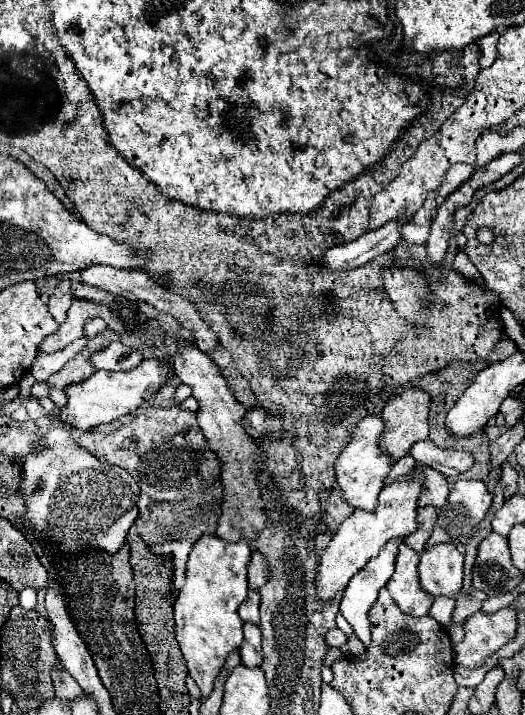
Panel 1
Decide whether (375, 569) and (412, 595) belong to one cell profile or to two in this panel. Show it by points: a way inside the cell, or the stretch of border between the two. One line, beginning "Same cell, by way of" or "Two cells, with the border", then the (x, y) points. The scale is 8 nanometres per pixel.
Two cells, with the border (385, 587), (385, 585), (388, 583), (388, 580), (390, 580), (392, 574), (394, 573), (396, 556), (398, 555), (400, 544), (403, 543)

